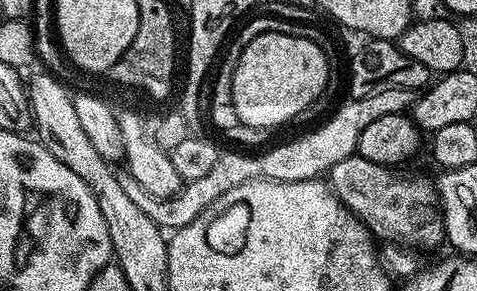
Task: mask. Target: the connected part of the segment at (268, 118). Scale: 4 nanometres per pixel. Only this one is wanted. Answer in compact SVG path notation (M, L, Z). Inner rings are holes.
M296 32L261 33L253 37L240 50L237 66L233 69L233 103L242 126L250 125L253 129L273 129L276 125L285 125L292 117L297 117L321 92L329 81L330 58L311 39L303 39Z

